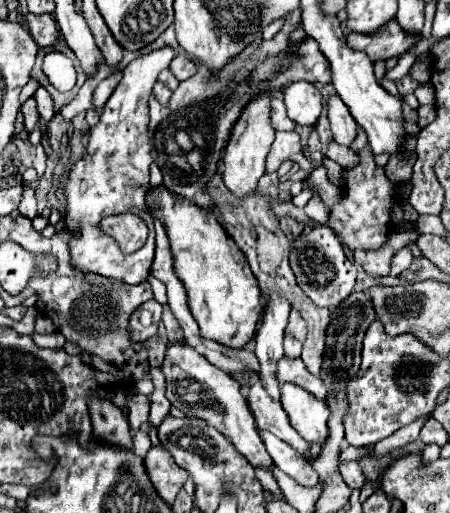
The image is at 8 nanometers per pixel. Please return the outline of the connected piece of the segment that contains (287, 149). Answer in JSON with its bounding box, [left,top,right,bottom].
[266,132,310,172]

